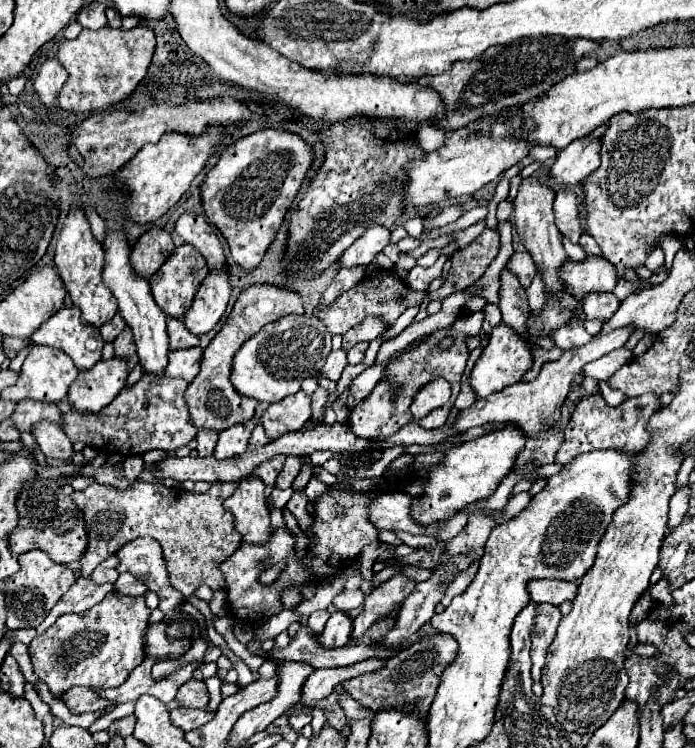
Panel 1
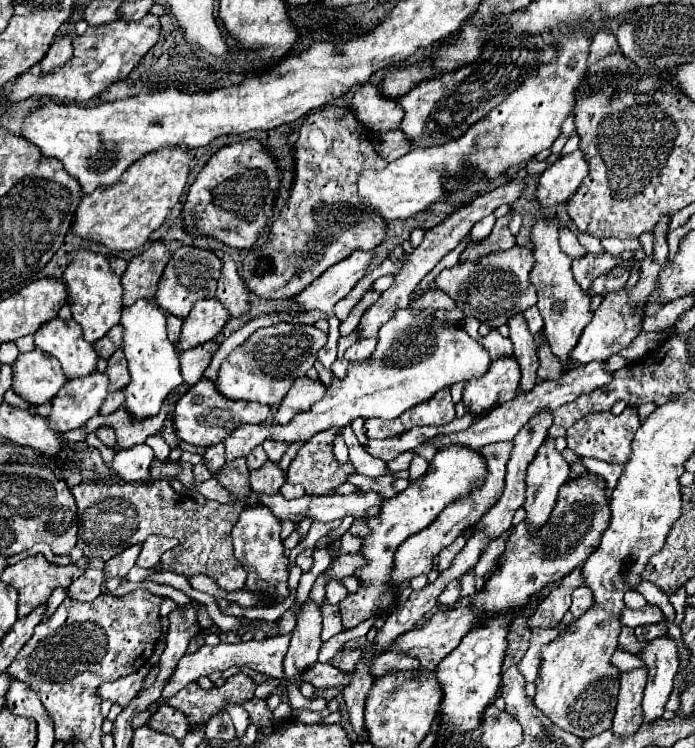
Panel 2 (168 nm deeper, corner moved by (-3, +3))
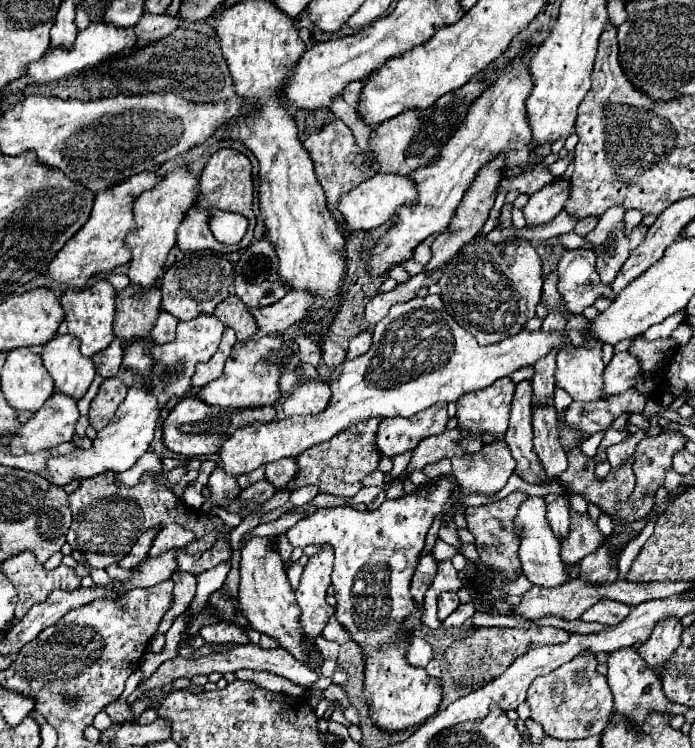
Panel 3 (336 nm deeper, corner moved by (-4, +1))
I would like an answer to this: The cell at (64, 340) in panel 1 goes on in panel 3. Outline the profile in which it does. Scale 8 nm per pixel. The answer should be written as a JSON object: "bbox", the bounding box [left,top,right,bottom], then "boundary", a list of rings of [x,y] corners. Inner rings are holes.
{"bbox":[42,334,94,400],"boundary":[[[72,334],[54,336],[42,350],[42,362],[54,380],[54,392],[80,400],[94,380],[92,358],[80,354],[80,344]]]}

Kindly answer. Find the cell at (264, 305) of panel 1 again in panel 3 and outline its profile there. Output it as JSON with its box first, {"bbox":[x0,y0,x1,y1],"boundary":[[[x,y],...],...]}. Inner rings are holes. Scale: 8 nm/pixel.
{"bbox":[162,398,276,456],"boundary":[[[184,398],[180,400],[170,414],[166,416],[162,424],[162,438],[168,450],[180,454],[180,456],[204,456],[204,454],[218,454],[222,448],[222,442],[232,436],[234,430],[244,428],[252,422],[272,422],[276,418],[274,408],[248,408],[244,412],[228,412],[224,408],[212,408],[196,398]]]}

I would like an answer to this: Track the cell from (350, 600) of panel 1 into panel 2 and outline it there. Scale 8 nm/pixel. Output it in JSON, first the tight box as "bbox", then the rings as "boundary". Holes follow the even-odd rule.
{"bbox":[325,578,347,604],"boundary":[[[329,578],[327,582],[325,582],[325,594],[327,594],[327,600],[329,600],[329,604],[339,604],[341,600],[345,600],[347,598],[347,588],[339,582],[339,580],[335,580],[335,578]]]}

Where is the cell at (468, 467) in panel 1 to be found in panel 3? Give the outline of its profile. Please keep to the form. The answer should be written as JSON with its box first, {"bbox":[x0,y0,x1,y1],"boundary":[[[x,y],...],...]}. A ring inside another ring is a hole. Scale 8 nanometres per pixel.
{"bbox":[286,480,454,732],"boundary":[[[436,480],[436,484],[420,486],[408,496],[386,500],[374,512],[358,512],[350,506],[326,508],[302,518],[286,532],[294,548],[322,542],[332,544],[336,552],[332,572],[334,596],[338,600],[336,620],[350,634],[350,640],[362,648],[364,656],[368,656],[364,660],[366,702],[374,724],[388,732],[422,724],[438,712],[442,700],[440,682],[430,678],[424,668],[416,668],[406,660],[410,628],[404,622],[416,612],[410,580],[418,566],[426,532],[454,486],[448,480]]]}

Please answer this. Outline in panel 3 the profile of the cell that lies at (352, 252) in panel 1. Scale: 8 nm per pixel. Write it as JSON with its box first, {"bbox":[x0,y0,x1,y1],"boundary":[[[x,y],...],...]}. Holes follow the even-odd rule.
{"bbox":[248,290,312,334],"boundary":[[[290,290],[276,304],[264,306],[264,308],[252,308],[248,312],[256,320],[256,326],[260,332],[278,334],[290,328],[292,324],[298,324],[308,314],[310,304],[312,304],[312,296],[308,292]]]}

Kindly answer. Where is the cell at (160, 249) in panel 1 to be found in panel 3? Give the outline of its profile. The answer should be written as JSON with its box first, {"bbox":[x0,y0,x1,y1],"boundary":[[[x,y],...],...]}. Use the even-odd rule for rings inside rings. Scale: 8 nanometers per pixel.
{"bbox":[114,288,160,344],"boundary":[[[124,288],[116,294],[116,316],[114,316],[114,336],[124,344],[130,340],[140,340],[150,334],[160,314],[160,290],[152,288],[148,296],[140,296],[136,288]]]}

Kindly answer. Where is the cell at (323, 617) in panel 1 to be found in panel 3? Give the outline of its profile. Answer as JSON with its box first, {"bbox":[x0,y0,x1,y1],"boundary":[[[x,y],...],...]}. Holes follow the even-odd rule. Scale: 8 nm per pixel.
{"bbox":[322,616,350,644],"boundary":[[[332,616],[332,620],[328,620],[328,624],[324,626],[322,636],[324,636],[326,640],[330,640],[330,642],[338,642],[338,644],[344,644],[344,642],[350,640],[348,634],[346,634],[346,630],[338,624],[338,620],[336,620],[334,616]]]}

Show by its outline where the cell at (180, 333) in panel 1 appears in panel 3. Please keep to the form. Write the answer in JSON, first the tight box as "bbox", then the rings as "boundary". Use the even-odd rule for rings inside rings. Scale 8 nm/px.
{"bbox":[150,310,178,344],"boundary":[[[162,310],[160,316],[158,316],[158,320],[156,320],[156,326],[150,332],[150,340],[156,342],[156,344],[166,344],[168,340],[174,338],[176,324],[178,324],[178,320],[174,316],[170,316],[168,312]]]}

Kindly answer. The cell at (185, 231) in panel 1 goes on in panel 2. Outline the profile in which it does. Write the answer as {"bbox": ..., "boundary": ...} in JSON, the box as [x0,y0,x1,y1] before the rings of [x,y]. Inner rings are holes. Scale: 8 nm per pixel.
{"bbox":[215,252,249,316],"boundary":[[[223,252],[219,256],[221,256],[223,266],[221,266],[221,278],[217,282],[217,294],[215,296],[227,306],[231,316],[239,316],[249,308],[247,306],[247,302],[249,302],[247,288],[237,274],[233,258],[227,252]]]}

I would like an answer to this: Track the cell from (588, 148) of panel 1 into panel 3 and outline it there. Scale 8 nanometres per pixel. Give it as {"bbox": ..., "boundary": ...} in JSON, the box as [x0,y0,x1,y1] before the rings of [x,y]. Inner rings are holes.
{"bbox":[522,180,568,226],"boundary":[[[556,180],[542,190],[534,192],[528,200],[528,204],[522,208],[526,226],[540,226],[550,222],[566,204],[568,200],[568,182],[566,180]]]}

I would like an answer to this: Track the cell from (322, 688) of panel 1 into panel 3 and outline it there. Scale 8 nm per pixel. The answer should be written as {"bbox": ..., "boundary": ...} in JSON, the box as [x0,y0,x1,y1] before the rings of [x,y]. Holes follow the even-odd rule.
{"bbox":[406,636,434,666],"boundary":[[[412,636],[412,638],[410,638],[410,646],[408,646],[406,660],[408,660],[412,666],[426,666],[432,658],[434,658],[432,646],[430,646],[426,640]]]}

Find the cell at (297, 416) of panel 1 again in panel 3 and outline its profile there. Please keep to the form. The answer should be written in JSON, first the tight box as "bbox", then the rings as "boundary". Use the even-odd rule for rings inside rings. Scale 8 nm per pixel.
{"bbox":[284,382,330,416],"boundary":[[[304,382],[300,384],[284,402],[286,416],[294,414],[318,414],[324,412],[330,402],[330,386],[328,382]]]}

